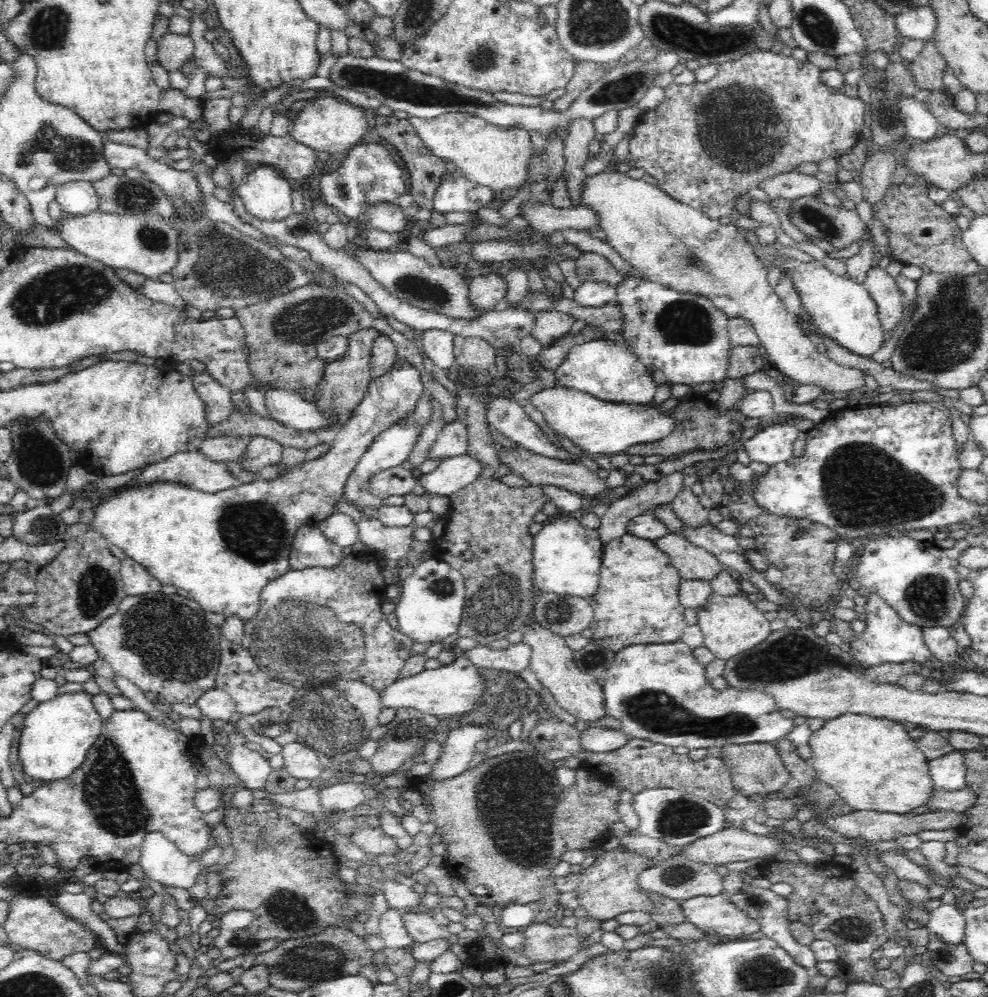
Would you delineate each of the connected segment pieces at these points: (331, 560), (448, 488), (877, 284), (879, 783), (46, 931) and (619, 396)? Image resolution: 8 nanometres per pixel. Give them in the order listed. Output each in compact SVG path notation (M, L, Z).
M316 524L304 525L298 528L292 542L290 568L334 568L344 560L345 555L339 546L322 534Z
M470 455L454 456L440 462L431 472L423 474L418 482L430 494L448 496L476 482L484 470L486 470L484 461Z
M876 266L868 272L863 285L876 303L880 328L889 335L888 331L898 324L903 314L896 280L884 268Z
M844 714L844 716L840 716L840 718L826 721L820 729L812 732L809 746L811 747L813 756L809 759L809 763L814 767L814 770L817 771L817 776L820 777L820 780L825 782L828 786L831 786L852 811L872 810L874 812L888 812L898 815L910 814L912 810L916 810L916 808L928 804L928 801L934 794L935 784L930 776L930 761L917 748L915 740L908 735L908 728L909 727L903 723L894 720L886 720L885 718L870 718L869 716L858 716L857 714Z
M16 894L9 903L10 912L7 921L3 924L9 938L8 943L18 944L23 949L38 952L54 962L60 962L76 952L90 952L92 948L101 945L94 932L80 921L64 915L54 904L53 899Z
M604 338L576 343L569 348L564 362L554 370L562 386L598 398L612 404L639 404L646 407L652 404L658 385L652 373L621 342Z

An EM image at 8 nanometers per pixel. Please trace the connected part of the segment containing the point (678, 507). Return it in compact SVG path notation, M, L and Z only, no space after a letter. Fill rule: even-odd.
M683 486L670 505L671 511L688 528L704 528L706 524L711 524L708 519L709 509L700 504L690 487Z

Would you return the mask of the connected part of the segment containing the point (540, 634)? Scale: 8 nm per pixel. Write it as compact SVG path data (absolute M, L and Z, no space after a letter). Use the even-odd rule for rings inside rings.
M526 624L522 630L526 642L532 646L532 657L528 669L534 673L544 689L548 689L556 702L570 714L574 714L577 720L586 722L588 727L602 727L610 730L622 731L622 721L608 716L605 691L598 685L594 677L586 675L574 664L574 652L568 648L562 637L540 627L538 624Z

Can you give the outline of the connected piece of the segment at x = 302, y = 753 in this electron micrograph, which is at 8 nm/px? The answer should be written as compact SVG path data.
M292 742L286 744L280 750L280 754L284 757L285 769L288 774L296 780L319 780L323 770L318 763L318 756L314 750L302 744Z

